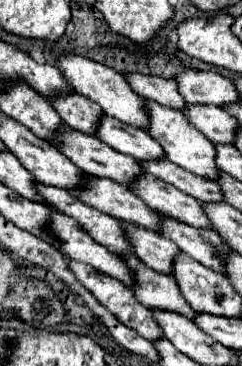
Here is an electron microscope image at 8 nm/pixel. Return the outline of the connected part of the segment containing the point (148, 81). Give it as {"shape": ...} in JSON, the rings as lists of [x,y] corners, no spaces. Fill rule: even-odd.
{"shape":[[[127,73],[125,75],[129,85],[143,97],[143,99],[151,99],[163,107],[169,109],[185,109],[187,103],[183,99],[183,95],[177,91],[177,83],[175,79],[161,79],[161,77],[153,77],[153,75],[139,75],[139,73]]]}

